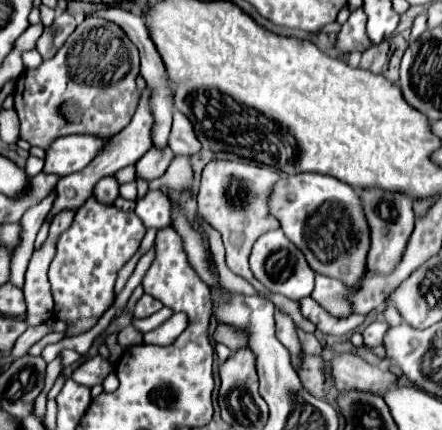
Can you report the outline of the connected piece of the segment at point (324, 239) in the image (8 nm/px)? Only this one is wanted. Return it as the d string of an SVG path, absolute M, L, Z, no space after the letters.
M295 174L277 182L269 204L283 232L303 252L313 272L339 278L345 286L361 284L367 274L371 228L363 216L359 194L351 186L325 174Z

